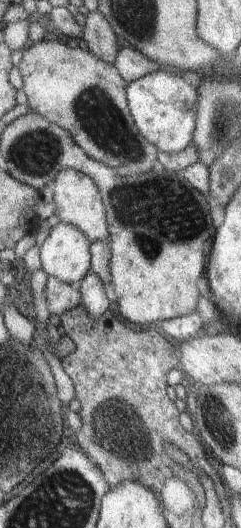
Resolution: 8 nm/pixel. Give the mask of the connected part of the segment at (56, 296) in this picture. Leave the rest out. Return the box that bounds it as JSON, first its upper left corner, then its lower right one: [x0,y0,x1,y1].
[34,277,82,316]

